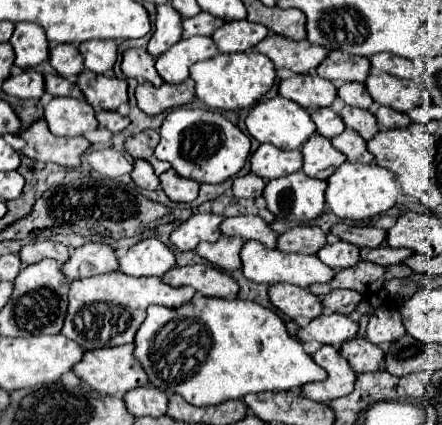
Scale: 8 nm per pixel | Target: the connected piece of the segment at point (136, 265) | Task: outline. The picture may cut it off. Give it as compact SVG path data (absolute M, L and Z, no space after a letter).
M146 238L120 256L120 272L130 276L164 276L174 266L174 252L158 238Z

